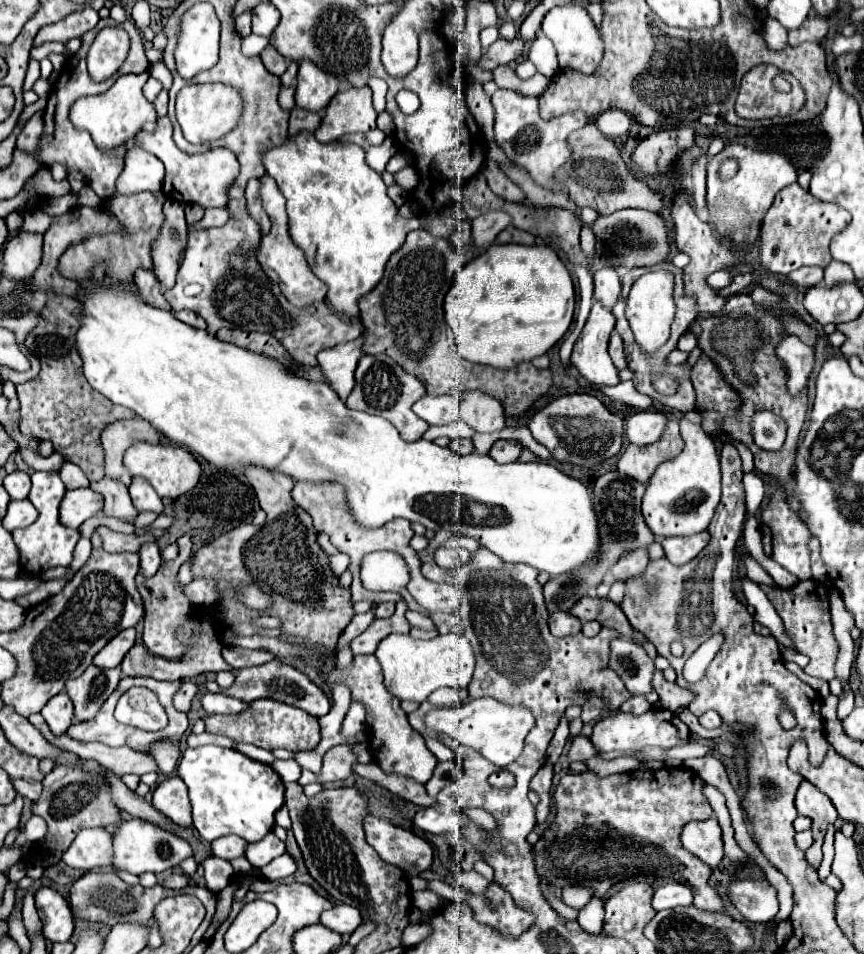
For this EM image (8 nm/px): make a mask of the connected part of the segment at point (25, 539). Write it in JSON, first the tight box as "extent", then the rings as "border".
{"extent":[13,472,79,576],"border":[[[35,472],[31,476],[31,492],[29,500],[37,508],[39,518],[27,526],[27,528],[17,528],[13,530],[13,540],[19,548],[19,558],[21,558],[21,568],[29,576],[41,576],[49,568],[57,566],[69,566],[73,562],[73,550],[79,540],[79,530],[67,528],[59,522],[59,502],[65,494],[65,486],[59,478],[59,472]]]}

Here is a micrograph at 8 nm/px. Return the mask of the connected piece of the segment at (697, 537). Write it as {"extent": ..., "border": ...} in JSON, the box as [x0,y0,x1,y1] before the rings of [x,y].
{"extent":[661,532,709,564],"border":[[[699,532],[693,536],[671,536],[661,542],[665,556],[671,564],[687,564],[691,558],[695,558],[709,542],[709,532]]]}

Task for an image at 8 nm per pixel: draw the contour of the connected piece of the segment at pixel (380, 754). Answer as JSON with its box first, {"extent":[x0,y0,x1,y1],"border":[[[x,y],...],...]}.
{"extent":[329,654,437,784],"border":[[[373,654],[355,656],[351,668],[345,674],[341,674],[339,670],[333,670],[329,674],[329,686],[339,678],[343,678],[343,682],[351,688],[353,700],[361,700],[367,708],[367,724],[373,734],[373,738],[369,738],[369,748],[373,752],[373,760],[381,766],[381,770],[387,774],[411,778],[419,784],[427,784],[437,766],[437,758],[425,746],[423,736],[411,728],[407,714],[399,706],[399,700],[393,694],[389,694],[389,690],[383,686],[381,666],[379,666],[377,658]]]}

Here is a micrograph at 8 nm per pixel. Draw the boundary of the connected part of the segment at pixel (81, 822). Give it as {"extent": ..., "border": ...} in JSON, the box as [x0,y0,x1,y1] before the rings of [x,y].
{"extent":[33,762,121,854],"border":[[[81,762],[75,766],[55,766],[43,780],[43,794],[33,804],[33,812],[45,818],[49,832],[43,838],[45,842],[37,844],[35,854],[47,854],[51,850],[67,850],[75,834],[83,828],[107,828],[121,822],[119,810],[111,810],[111,788],[103,772],[85,770]]]}

